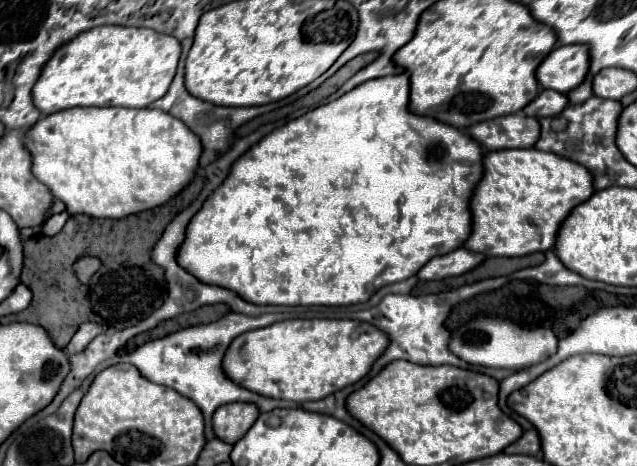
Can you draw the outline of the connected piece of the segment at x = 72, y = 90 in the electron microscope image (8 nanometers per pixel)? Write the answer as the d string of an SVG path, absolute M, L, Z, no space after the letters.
M97 26L61 44L33 86L33 102L47 116L75 106L147 108L165 96L181 56L177 38L149 28Z

